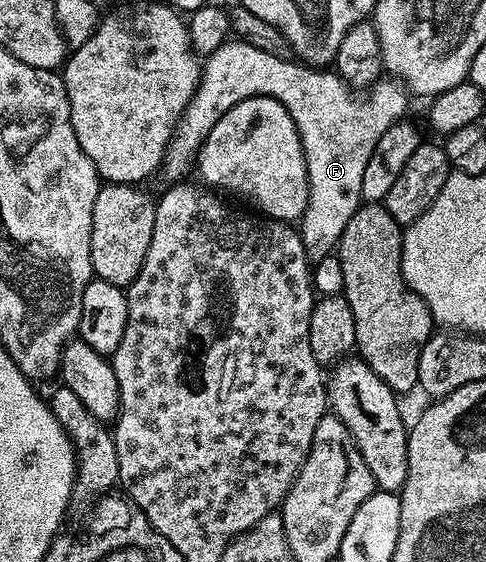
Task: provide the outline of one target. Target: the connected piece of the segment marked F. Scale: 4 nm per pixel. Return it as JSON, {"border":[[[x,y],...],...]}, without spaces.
{"border":[[[227,39],[212,55],[205,57],[198,88],[170,136],[162,168],[171,176],[171,181],[181,181],[185,177],[182,175],[195,167],[198,152],[212,126],[216,126],[232,106],[250,96],[271,96],[288,110],[300,134],[308,174],[308,204],[300,221],[300,231],[306,259],[316,262],[337,249],[348,218],[352,218],[358,205],[363,203],[360,182],[364,182],[364,169],[368,158],[372,158],[372,150],[376,150],[376,142],[380,142],[388,126],[407,115],[407,89],[393,79],[378,80],[365,93],[367,96],[353,94],[350,85],[334,70],[307,66],[294,58],[276,58],[248,42]]]}

